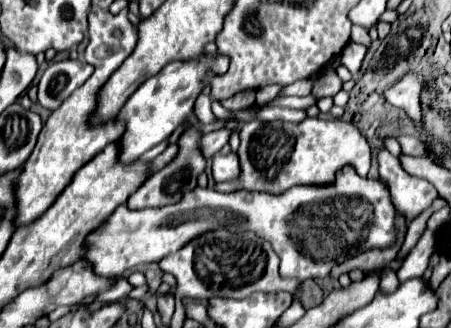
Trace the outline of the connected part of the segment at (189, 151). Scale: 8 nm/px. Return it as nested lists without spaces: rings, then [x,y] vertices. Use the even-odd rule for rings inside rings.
[[[188,126],[184,130],[184,134],[180,136],[178,144],[180,144],[180,152],[178,156],[168,164],[164,166],[162,170],[154,172],[130,198],[128,198],[128,208],[130,210],[142,210],[142,208],[156,208],[156,206],[166,206],[166,204],[172,204],[172,202],[178,202],[182,198],[182,194],[186,190],[192,190],[196,186],[196,176],[200,172],[204,172],[204,164],[206,160],[202,158],[200,150],[198,150],[198,140],[202,136],[198,134],[198,128],[196,126]]]

